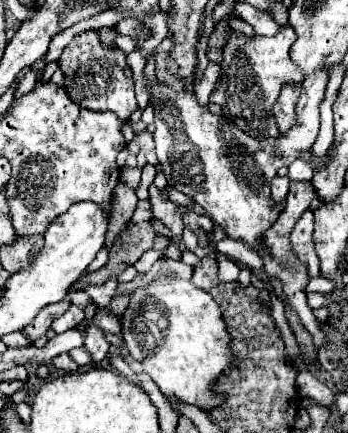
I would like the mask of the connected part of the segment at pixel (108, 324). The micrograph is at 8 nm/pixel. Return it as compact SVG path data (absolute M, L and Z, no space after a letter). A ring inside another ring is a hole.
M99 309L91 319L85 319L83 325L85 325L85 327L99 325L103 331L111 331L111 333L115 333L115 335L121 335L121 333L119 333L119 317L111 317L109 311L105 311L105 309Z

